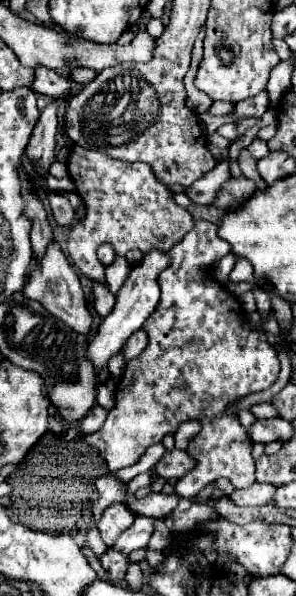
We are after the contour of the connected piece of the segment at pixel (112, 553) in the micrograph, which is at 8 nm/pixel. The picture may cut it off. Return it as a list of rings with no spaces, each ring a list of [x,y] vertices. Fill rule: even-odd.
[[[107,549],[107,553],[101,557],[101,565],[105,567],[105,571],[109,573],[111,579],[123,579],[131,561],[129,561],[129,555],[125,551]]]

